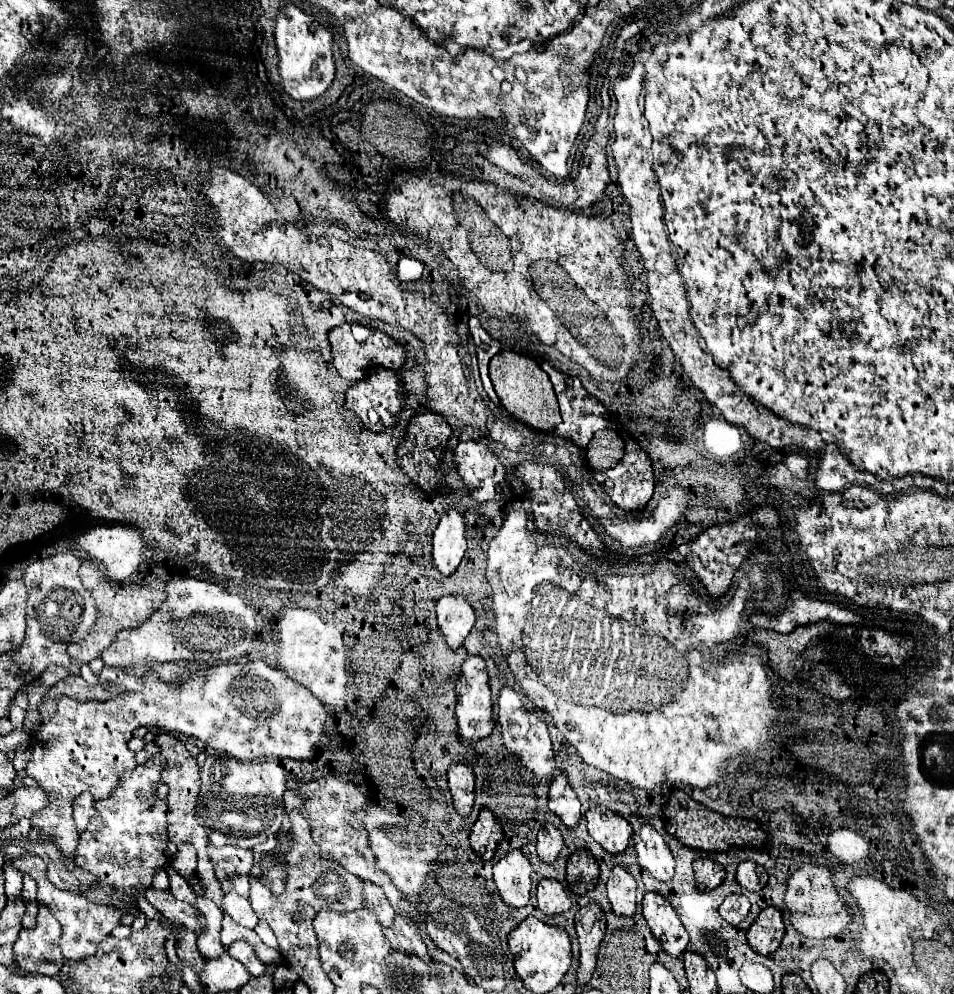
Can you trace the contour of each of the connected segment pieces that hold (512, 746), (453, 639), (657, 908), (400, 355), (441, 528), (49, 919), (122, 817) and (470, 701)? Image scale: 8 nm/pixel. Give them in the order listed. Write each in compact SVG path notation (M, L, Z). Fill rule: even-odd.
M503 686L501 688L501 696L499 696L499 712L497 712L497 722L501 724L503 730L503 742L507 752L519 756L525 766L535 772L535 776L539 780L551 780L553 772L553 748L551 748L551 740L549 740L549 730L547 730L547 722L543 720L543 716L539 712L531 712L525 708L519 692L513 686Z
M449 594L437 600L437 622L451 650L457 650L475 624L475 610L461 594Z
M647 892L643 898L643 916L645 916L651 932L655 934L655 938L661 942L661 948L665 952L669 952L671 956L681 956L689 944L689 934L687 934L683 922L679 920L679 914L671 906L671 902L665 896L661 896L659 892Z
M343 324L343 326L337 326L329 332L329 340L331 340L333 364L335 364L337 372L351 382L363 380L369 368L381 366L381 368L399 370L405 364L405 354L407 354L405 346L381 330L373 330L373 334L367 338L367 342L357 342L351 334L351 324Z
M447 510L433 532L433 564L445 576L453 574L465 556L465 530L463 514Z
M39 902L39 916L35 930L19 932L19 938L13 946L15 964L23 968L23 972L39 972L47 976L55 976L63 964L63 956L59 952L61 928L47 908L47 904Z
M163 756L157 762L145 762L135 770L127 770L121 776L119 788L109 798L95 802L101 816L97 818L95 826L81 834L81 842L75 850L75 864L97 878L97 884L91 884L87 892L81 892L83 898L99 904L133 902L133 906L137 906L137 892L143 894L151 886L157 868L171 864L171 852L167 848L169 806L155 794L163 770Z
M467 656L457 686L457 724L463 740L481 740L495 728L489 674L481 656Z

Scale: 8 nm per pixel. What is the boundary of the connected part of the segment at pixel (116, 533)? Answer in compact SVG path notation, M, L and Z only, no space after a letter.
M97 526L79 536L79 546L89 558L105 564L105 574L111 580L121 580L137 570L137 558L143 552L143 538L135 526Z

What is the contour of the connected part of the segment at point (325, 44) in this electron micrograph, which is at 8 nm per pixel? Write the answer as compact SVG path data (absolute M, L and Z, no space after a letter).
M285 4L275 22L275 44L279 56L279 74L285 92L293 100L311 100L321 96L335 78L333 34L323 24L313 24L313 18L301 12L295 4Z

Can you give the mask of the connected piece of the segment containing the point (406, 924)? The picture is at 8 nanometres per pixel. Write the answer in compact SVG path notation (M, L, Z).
M397 916L393 926L385 930L385 936L391 942L391 948L407 952L407 954L415 954L423 962L431 960L427 946L421 942L421 938L417 934L417 928L405 916Z

